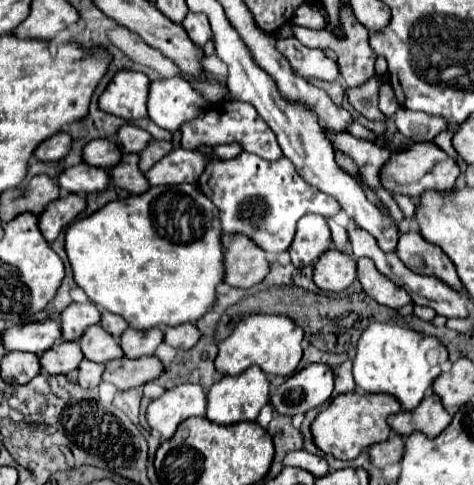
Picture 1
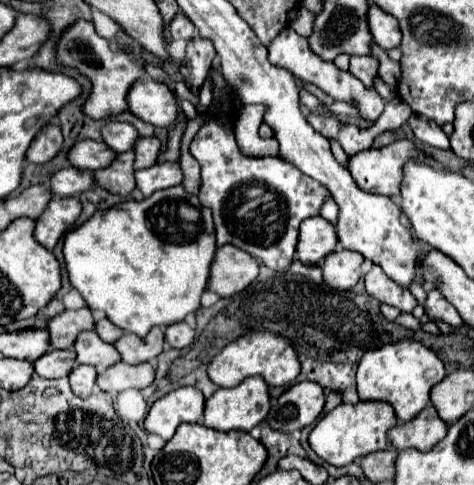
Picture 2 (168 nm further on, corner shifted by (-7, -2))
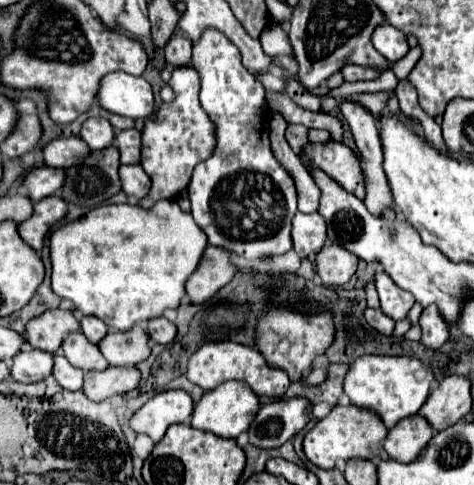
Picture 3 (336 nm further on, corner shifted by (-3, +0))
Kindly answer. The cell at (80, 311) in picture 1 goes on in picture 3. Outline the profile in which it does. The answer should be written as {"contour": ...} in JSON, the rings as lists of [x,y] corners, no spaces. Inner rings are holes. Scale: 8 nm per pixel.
{"contour":[[[54,308],[32,318],[26,326],[26,336],[34,348],[54,354],[64,342],[66,334],[74,330],[80,330],[80,322],[74,318],[74,312]]]}

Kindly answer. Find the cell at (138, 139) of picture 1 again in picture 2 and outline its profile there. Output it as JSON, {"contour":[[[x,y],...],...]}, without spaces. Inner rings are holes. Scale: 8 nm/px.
{"contour":[[[106,122],[102,126],[102,140],[114,150],[114,152],[124,152],[132,150],[134,142],[138,140],[138,132],[134,130],[132,124],[126,122]]]}

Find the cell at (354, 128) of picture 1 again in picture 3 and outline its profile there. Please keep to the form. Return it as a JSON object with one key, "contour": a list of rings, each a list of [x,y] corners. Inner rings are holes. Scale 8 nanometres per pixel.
{"contour":[[[272,64],[270,70],[266,74],[255,77],[263,84],[266,90],[282,93],[285,91],[285,77],[282,69],[276,64]]]}

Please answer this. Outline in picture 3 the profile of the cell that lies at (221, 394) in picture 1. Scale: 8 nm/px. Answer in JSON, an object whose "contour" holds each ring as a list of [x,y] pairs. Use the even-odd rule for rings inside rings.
{"contour":[[[232,380],[228,384],[216,386],[214,390],[208,390],[200,398],[200,402],[194,408],[192,426],[200,428],[200,430],[210,430],[222,438],[238,438],[238,434],[242,434],[250,428],[258,410],[260,410],[260,400],[252,392],[252,388],[248,388],[248,384],[244,384],[240,380]]]}

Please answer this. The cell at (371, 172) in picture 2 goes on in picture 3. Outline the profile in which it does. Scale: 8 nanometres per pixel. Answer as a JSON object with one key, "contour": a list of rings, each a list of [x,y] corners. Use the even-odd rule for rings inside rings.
{"contour":[[[334,140],[326,144],[308,144],[302,154],[302,160],[304,164],[312,162],[314,166],[322,168],[354,196],[366,196],[366,182],[360,170],[360,156],[352,152],[346,144]]]}

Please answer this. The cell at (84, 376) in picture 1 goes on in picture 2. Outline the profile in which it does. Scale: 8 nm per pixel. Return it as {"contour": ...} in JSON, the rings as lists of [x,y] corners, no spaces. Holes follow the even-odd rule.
{"contour":[[[76,364],[72,368],[72,376],[68,376],[68,378],[70,378],[72,392],[80,398],[88,398],[92,394],[94,384],[96,384],[96,370],[94,370],[94,366]]]}

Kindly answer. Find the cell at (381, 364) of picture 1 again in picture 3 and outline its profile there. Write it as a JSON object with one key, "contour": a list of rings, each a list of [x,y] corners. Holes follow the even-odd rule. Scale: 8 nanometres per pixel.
{"contour":[[[366,354],[350,364],[344,380],[344,392],[354,406],[374,410],[386,428],[394,428],[402,418],[408,418],[420,410],[430,394],[434,374],[416,356],[380,356]]]}

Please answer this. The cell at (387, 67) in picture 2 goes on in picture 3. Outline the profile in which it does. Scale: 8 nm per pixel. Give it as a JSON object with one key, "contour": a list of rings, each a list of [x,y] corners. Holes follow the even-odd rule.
{"contour":[[[416,46],[416,48],[412,48],[400,62],[394,62],[394,64],[392,64],[392,72],[396,74],[396,78],[398,78],[398,80],[404,80],[404,78],[408,76],[408,72],[414,68],[414,64],[416,64],[418,58],[420,58],[420,48]]]}

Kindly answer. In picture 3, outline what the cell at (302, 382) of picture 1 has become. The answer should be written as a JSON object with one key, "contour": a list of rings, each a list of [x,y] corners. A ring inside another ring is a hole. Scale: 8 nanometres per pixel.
{"contour":[[[280,398],[260,408],[250,426],[250,442],[258,448],[280,448],[312,420],[308,400]]]}

